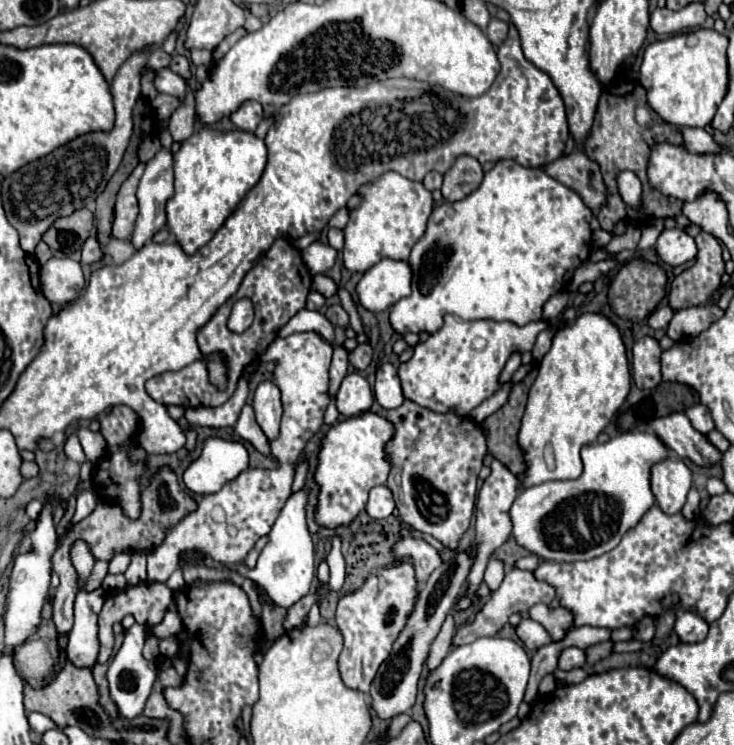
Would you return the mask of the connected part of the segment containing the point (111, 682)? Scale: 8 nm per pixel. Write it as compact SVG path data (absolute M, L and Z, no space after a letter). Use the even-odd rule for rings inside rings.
M132 625L128 631L126 631L126 637L124 637L124 643L122 647L118 649L118 653L114 655L114 659L110 661L108 665L108 673L106 673L106 679L108 679L108 689L110 689L110 697L112 701L116 703L118 707L118 715L122 719L136 719L138 715L142 715L144 711L144 705L152 693L152 685L156 681L156 675L158 675L158 667L156 663L152 661L146 661L142 657L142 647L144 647L144 627L140 625Z

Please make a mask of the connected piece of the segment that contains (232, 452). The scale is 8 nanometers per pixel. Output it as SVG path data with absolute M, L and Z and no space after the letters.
M210 437L204 443L202 455L186 469L184 483L196 495L218 491L248 467L248 453L242 443Z

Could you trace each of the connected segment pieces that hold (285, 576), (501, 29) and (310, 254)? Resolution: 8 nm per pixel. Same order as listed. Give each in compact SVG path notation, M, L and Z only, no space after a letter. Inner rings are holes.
M300 489L298 493L290 495L276 523L270 529L270 541L260 551L254 569L246 569L244 565L228 565L230 569L254 579L254 583L264 587L268 597L284 609L290 609L296 601L308 595L314 579L314 547L310 533L306 529L306 499L308 499L308 489Z
M490 19L490 25L486 29L486 35L488 35L488 39L494 45L500 45L506 39L506 35L508 35L508 23L504 23L500 19Z
M316 241L302 251L302 259L304 259L304 263L312 275L320 275L320 273L326 273L334 265L336 249Z

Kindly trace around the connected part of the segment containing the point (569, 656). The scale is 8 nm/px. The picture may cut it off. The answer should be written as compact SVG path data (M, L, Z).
M566 647L558 655L558 669L562 669L562 671L570 671L574 667L584 667L584 663L586 663L584 651L578 647Z

